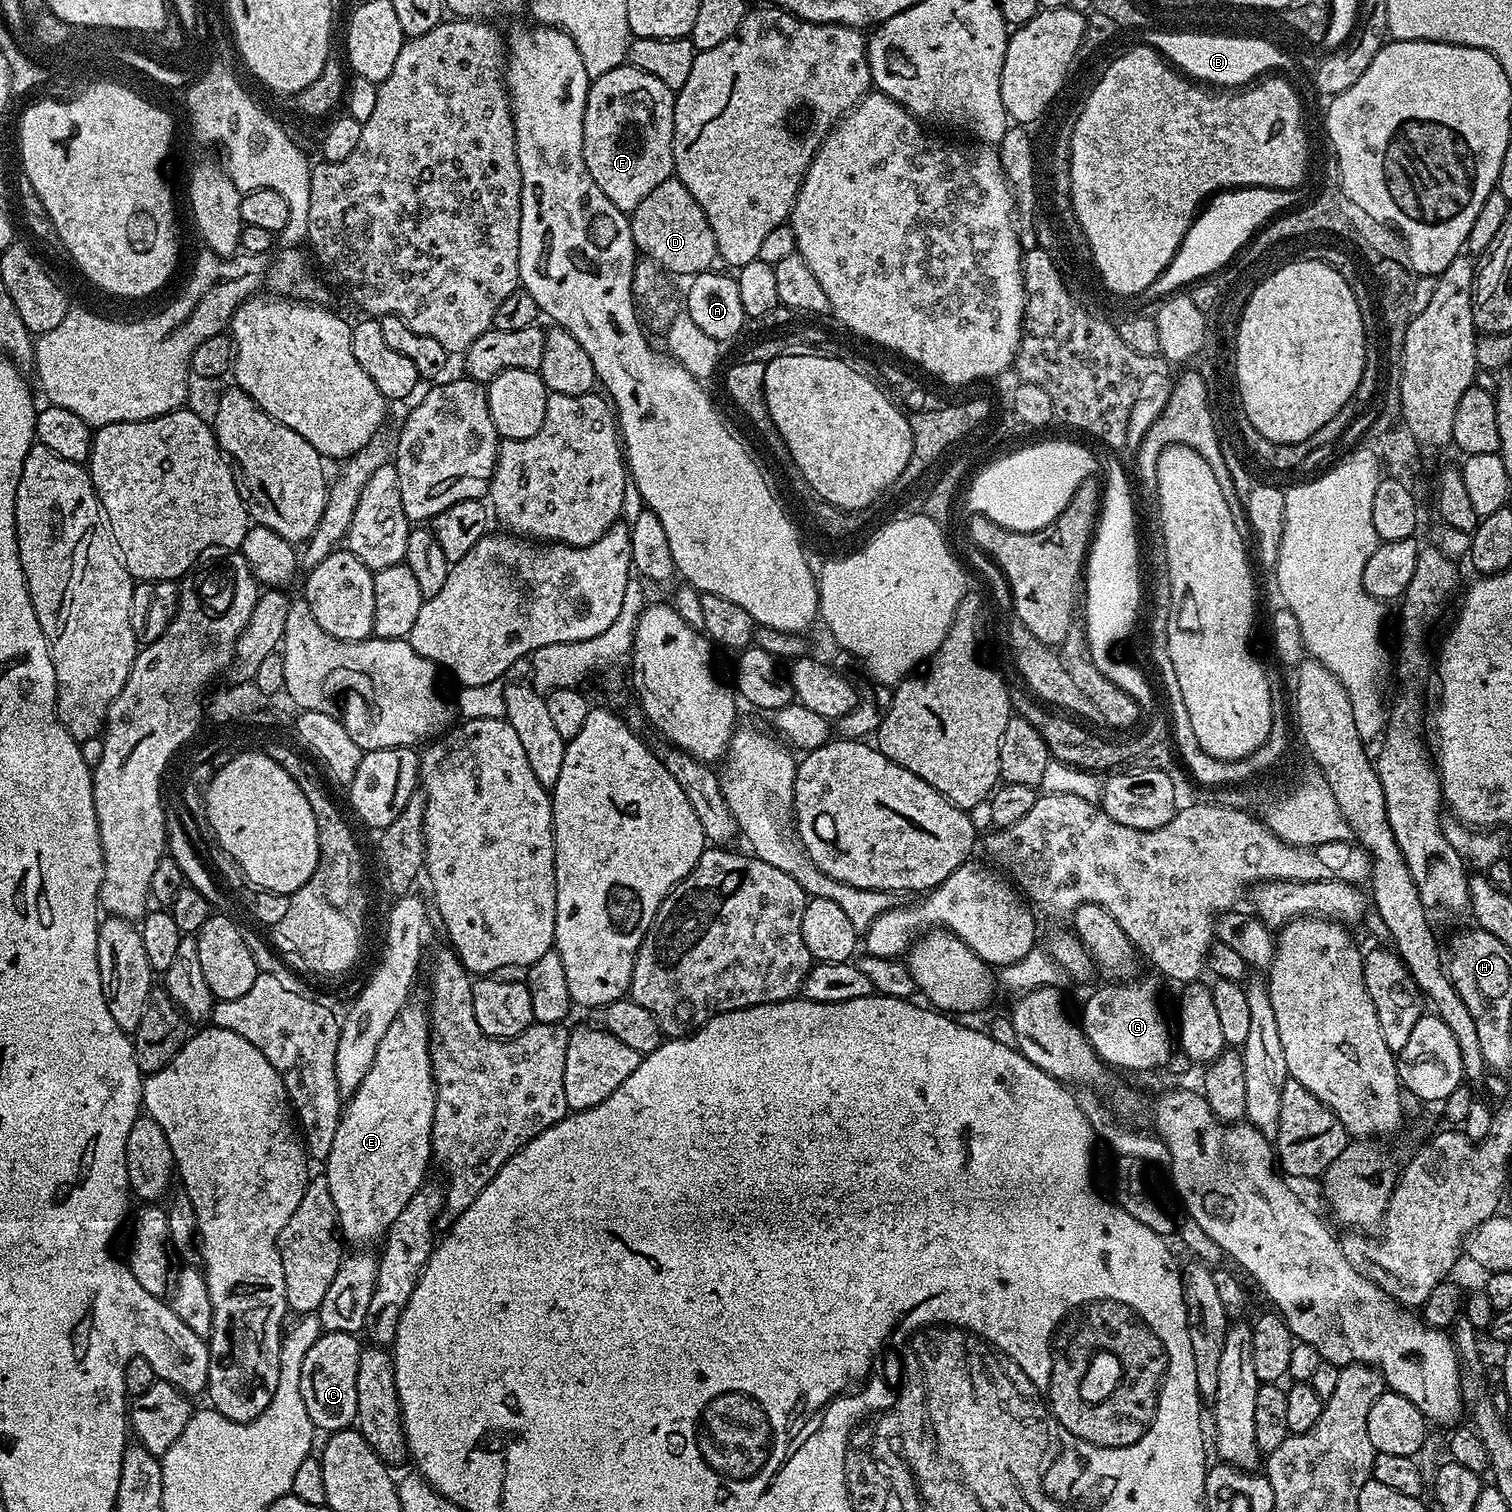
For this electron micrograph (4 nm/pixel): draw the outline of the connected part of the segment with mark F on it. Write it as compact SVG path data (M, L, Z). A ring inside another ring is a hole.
M621 66L612 69L609 73L603 73L595 77L589 83L588 97L586 98L586 114L584 115L584 157L586 158L586 170L590 170L590 178L594 178L594 182L598 182L598 190L602 190L602 194L606 194L606 198L610 198L610 202L614 202L614 206L618 206L618 210L622 210L625 214L631 214L638 206L638 202L642 202L642 198L646 198L646 194L650 194L650 190L654 190L654 186L662 186L662 182L666 182L673 175L672 139L674 138L675 105L676 97L673 89L666 87L662 82L658 82L658 78L654 78L654 74L646 74L642 70L631 66Z

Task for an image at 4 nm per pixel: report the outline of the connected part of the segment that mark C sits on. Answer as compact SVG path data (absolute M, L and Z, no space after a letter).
M321 1331L318 1342L310 1346L302 1362L302 1402L306 1402L306 1414L310 1414L313 1429L324 1431L324 1434L341 1432L343 1428L352 1428L356 1422L358 1410L358 1358L362 1341L359 1335L350 1332Z

